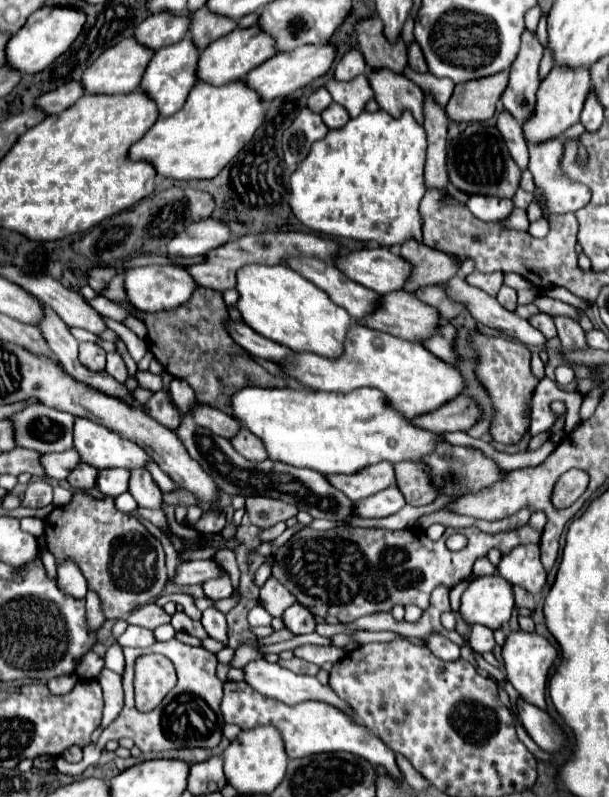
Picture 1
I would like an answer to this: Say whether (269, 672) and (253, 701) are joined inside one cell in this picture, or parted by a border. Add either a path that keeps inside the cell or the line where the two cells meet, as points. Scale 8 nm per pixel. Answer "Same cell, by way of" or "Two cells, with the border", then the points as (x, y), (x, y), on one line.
Two cells, with the border (244, 680), (252, 689), (259, 691), (262, 695), (273, 697), (286, 705), (294, 706), (304, 701), (323, 701), (340, 709)

